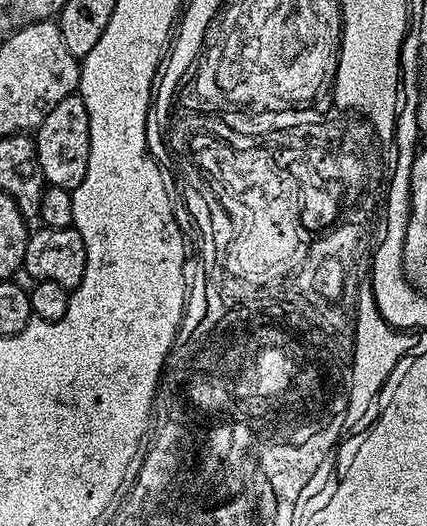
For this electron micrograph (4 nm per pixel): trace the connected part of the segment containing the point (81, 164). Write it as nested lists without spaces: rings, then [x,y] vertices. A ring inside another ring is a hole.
[[[78,95],[65,97],[65,101],[57,101],[53,109],[41,121],[34,132],[37,145],[37,161],[41,165],[44,180],[52,187],[60,187],[73,192],[81,181],[85,181],[85,169],[89,169],[89,109],[85,109],[85,101]]]

